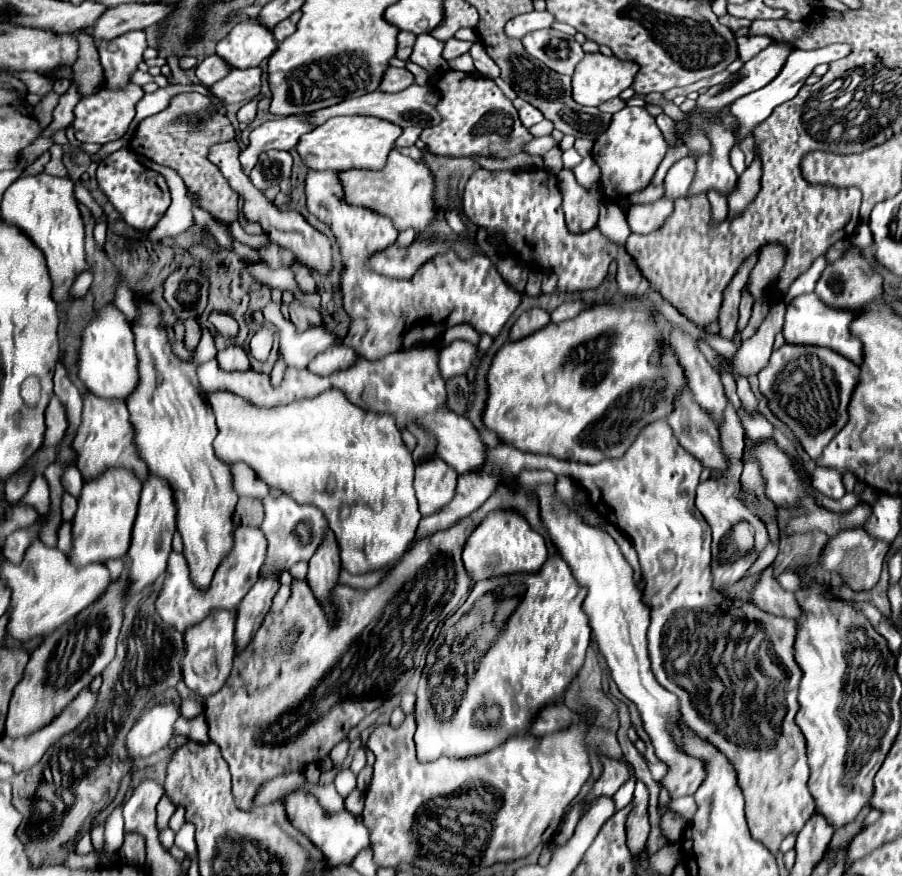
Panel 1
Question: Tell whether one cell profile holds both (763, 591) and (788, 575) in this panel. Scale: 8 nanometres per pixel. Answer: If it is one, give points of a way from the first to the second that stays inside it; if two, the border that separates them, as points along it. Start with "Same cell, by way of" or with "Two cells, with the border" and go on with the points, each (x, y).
Two cells, with the border (775, 575), (776, 580), (780, 583), (780, 586), (783, 586), (784, 590), (787, 590), (788, 592), (793, 592), (794, 594)

